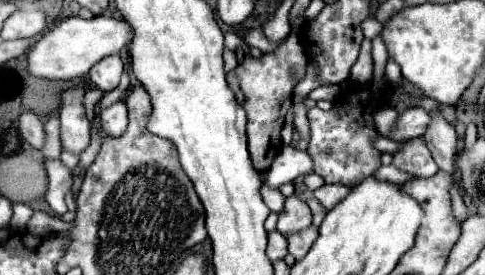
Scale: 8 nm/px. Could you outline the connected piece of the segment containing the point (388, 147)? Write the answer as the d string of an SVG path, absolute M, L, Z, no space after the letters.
M380 135L374 145L378 145L384 153L392 153L392 155L394 155L398 149L402 149L404 143L402 143L402 141L390 141L388 137L382 137L382 135Z

